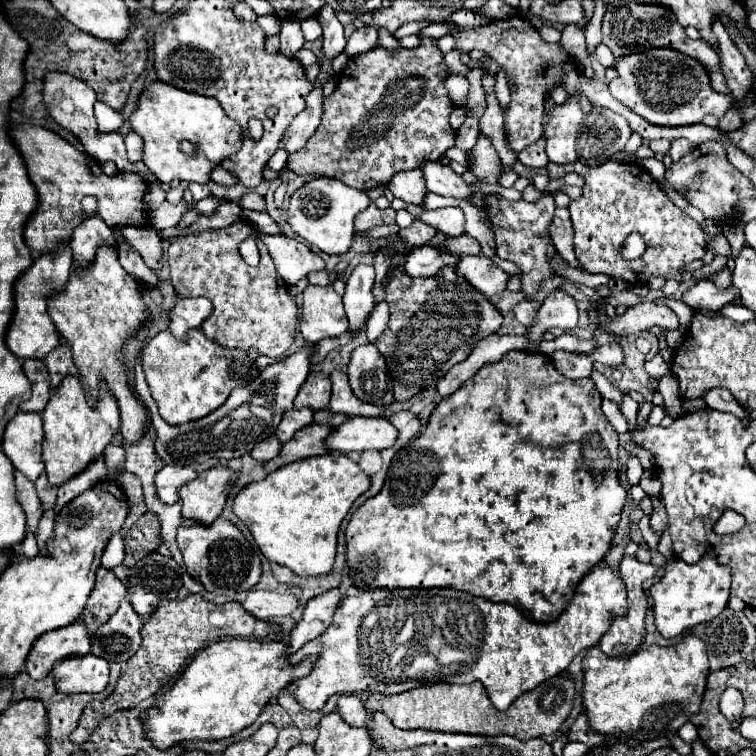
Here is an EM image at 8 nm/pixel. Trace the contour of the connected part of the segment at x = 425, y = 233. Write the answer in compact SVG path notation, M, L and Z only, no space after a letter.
M416 219L410 227L406 229L400 229L400 237L406 241L408 249L412 247L418 247L418 245L428 245L430 239L436 235L436 229L430 227L428 223Z

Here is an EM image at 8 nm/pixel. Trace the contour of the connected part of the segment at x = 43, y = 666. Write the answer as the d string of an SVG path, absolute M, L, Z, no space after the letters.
M78 619L62 629L40 635L26 657L26 671L32 679L44 679L54 661L86 653L90 653L90 633L84 621Z

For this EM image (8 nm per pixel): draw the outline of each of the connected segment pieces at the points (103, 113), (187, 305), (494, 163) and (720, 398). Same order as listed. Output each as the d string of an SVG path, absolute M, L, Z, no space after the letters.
M100 101L94 103L94 113L96 113L96 119L98 119L100 131L104 131L104 133L116 131L116 129L122 125L122 121L124 121L120 113L116 113L116 111L110 109L106 103L100 103Z
M176 295L174 307L170 309L170 333L178 339L184 339L186 331L200 327L202 319L208 317L210 311L212 311L212 303L204 297L190 299Z
M480 135L478 143L468 151L468 155L470 155L470 171L476 179L488 185L500 185L498 179L504 173L504 169L490 139Z
M708 389L702 399L706 401L706 405L710 409L730 411L730 413L734 413L740 419L746 419L748 417L748 413L736 403L736 399L732 399L732 393L728 389Z

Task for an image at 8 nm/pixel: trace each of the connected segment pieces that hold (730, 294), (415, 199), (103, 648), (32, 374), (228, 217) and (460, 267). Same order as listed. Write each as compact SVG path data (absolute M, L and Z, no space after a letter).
M698 281L688 291L684 291L682 301L692 309L706 309L706 311L720 311L732 299L736 299L736 287L730 289L716 289L712 281Z
M412 169L412 171L400 171L396 173L390 183L388 189L394 193L394 197L400 197L408 203L418 203L422 205L426 187L424 187L424 177L420 169Z
M128 601L92 635L92 653L106 661L128 661L140 647L142 619Z
M26 359L22 367L32 385L32 397L28 401L22 401L20 409L28 413L40 413L44 409L44 403L50 399L50 375L40 359Z
M226 201L226 203L222 203L218 209L216 209L216 213L214 215L210 215L210 217L198 217L198 221L190 227L192 231L202 231L206 225L214 225L214 227L226 227L226 225L230 225L230 223L234 223L234 219L238 219L238 217L242 217L242 209L236 205L236 203L232 203L232 201Z
M462 255L456 263L456 275L464 277L476 291L486 297L500 295L508 281L508 273L498 269L486 255Z

